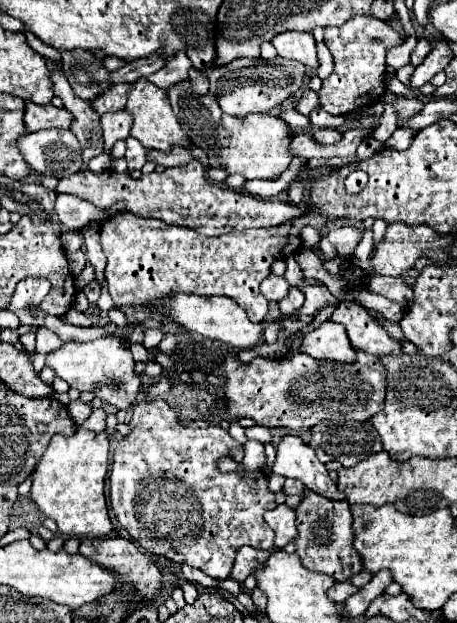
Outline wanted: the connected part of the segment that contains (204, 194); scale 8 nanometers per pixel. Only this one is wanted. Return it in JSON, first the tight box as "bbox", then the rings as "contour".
{"bbox":[56,161,306,237],"contour":[[[198,161],[164,169],[162,173],[142,175],[142,179],[132,179],[130,175],[116,173],[112,169],[102,171],[100,175],[94,175],[92,171],[74,173],[66,179],[60,179],[56,191],[78,195],[80,199],[86,199],[104,209],[112,207],[116,201],[126,201],[128,211],[134,215],[162,219],[164,223],[172,225],[186,225],[202,235],[214,235],[214,237],[230,231],[244,231],[250,227],[270,229],[274,225],[282,225],[290,219],[302,217],[306,213],[304,207],[296,207],[282,201],[264,201],[248,193],[212,185],[204,177],[204,165]]]}

